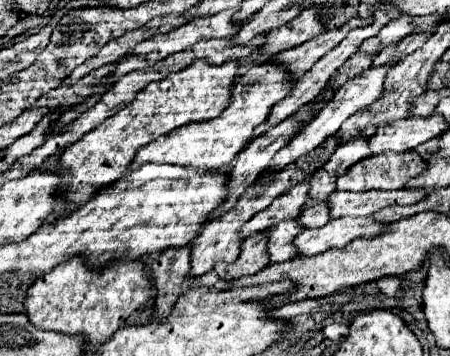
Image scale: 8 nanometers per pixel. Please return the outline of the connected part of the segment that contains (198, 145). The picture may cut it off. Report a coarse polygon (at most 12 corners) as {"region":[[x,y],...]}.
{"region":[[282,65],[236,77],[230,105],[210,121],[144,145],[144,163],[228,165],[294,81]]}

